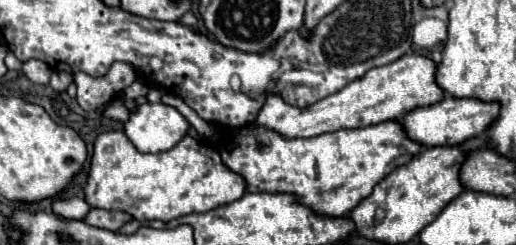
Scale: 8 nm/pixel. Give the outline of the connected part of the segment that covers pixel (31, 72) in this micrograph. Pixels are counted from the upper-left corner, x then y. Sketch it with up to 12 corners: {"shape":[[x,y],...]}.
{"shape":[[40,59],[26,61],[22,71],[30,81],[48,83],[50,67]]}

